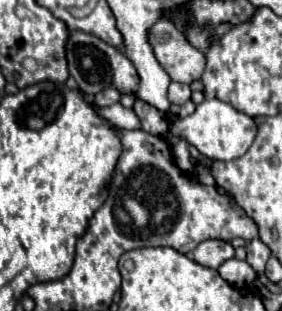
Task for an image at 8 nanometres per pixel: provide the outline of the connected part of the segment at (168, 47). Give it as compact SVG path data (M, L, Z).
M160 18L148 30L148 40L158 64L174 82L190 84L194 80L200 80L206 58L186 40L184 32L174 22Z

